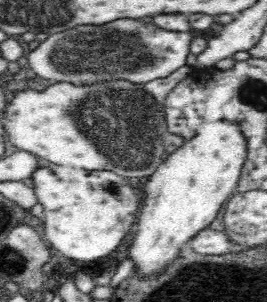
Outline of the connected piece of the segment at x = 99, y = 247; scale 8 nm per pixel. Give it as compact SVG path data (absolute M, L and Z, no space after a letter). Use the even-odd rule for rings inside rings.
M50 164L47 167L38 167L31 177L33 192L37 197L37 206L43 221L42 236L52 247L55 247L61 255L75 261L95 261L101 257L111 255L119 249L127 233L131 231L133 223L137 221L139 213L139 201L133 189L135 183L129 179L123 179L109 171L88 171L84 168L73 168Z

